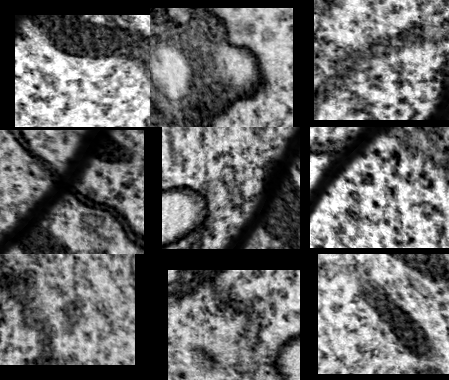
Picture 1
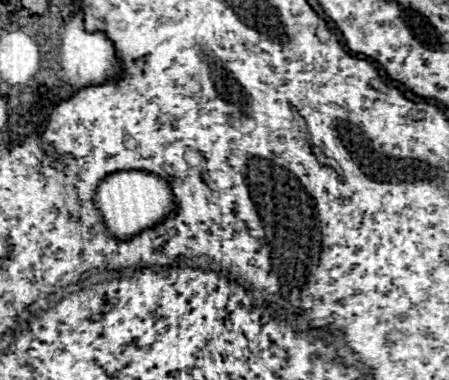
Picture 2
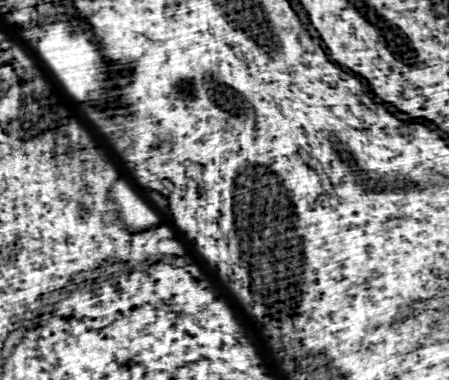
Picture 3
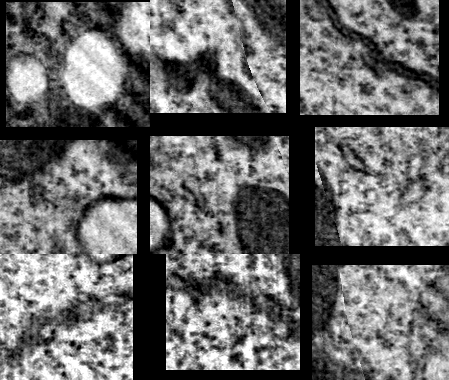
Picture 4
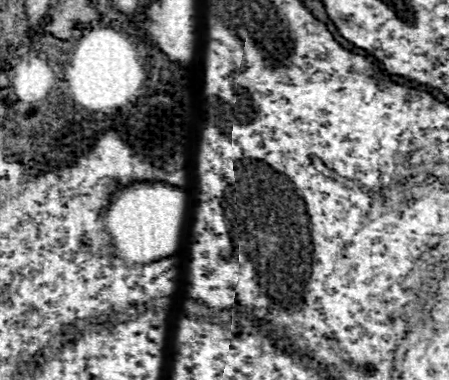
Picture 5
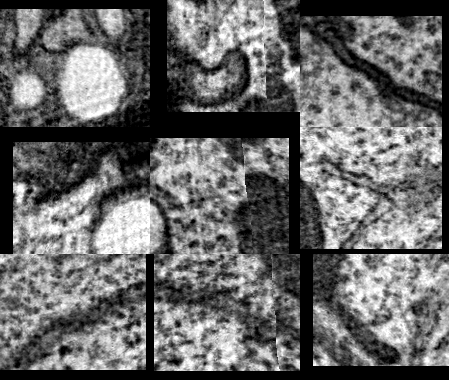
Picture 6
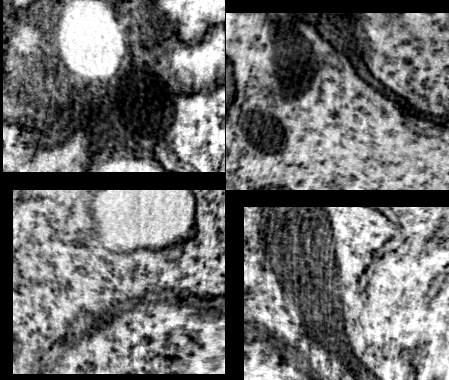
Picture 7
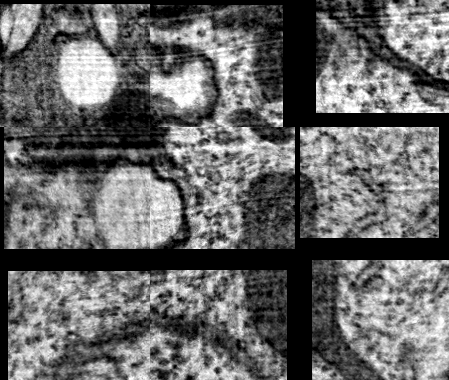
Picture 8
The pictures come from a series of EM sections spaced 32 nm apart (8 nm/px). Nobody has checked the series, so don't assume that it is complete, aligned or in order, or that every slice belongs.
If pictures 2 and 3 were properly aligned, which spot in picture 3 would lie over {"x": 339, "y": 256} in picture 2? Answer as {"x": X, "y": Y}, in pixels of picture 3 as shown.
{"x": 322, "y": 268}

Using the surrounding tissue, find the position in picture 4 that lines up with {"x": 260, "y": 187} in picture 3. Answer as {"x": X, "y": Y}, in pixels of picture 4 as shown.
{"x": 261, "y": 203}

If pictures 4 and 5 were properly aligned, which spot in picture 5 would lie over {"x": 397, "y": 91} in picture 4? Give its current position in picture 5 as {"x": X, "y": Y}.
{"x": 396, "y": 103}

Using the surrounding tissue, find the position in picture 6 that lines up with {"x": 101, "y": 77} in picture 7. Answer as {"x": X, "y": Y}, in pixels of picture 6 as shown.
{"x": 101, "y": 120}

